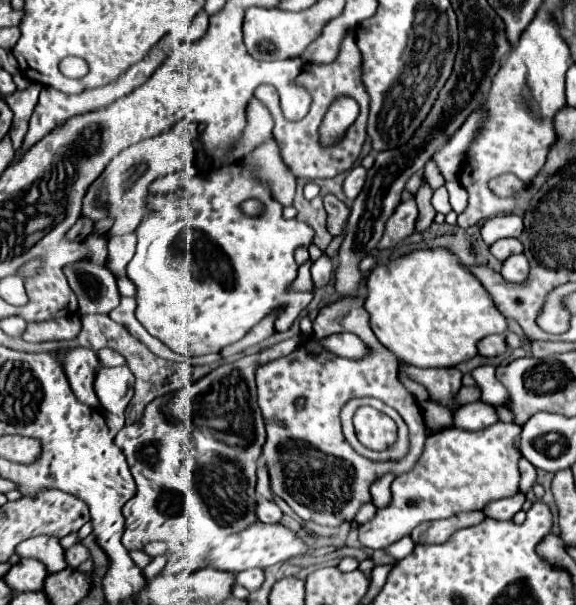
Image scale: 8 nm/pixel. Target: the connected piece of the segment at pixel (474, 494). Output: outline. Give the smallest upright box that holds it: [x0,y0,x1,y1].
[358,422,522,550]

